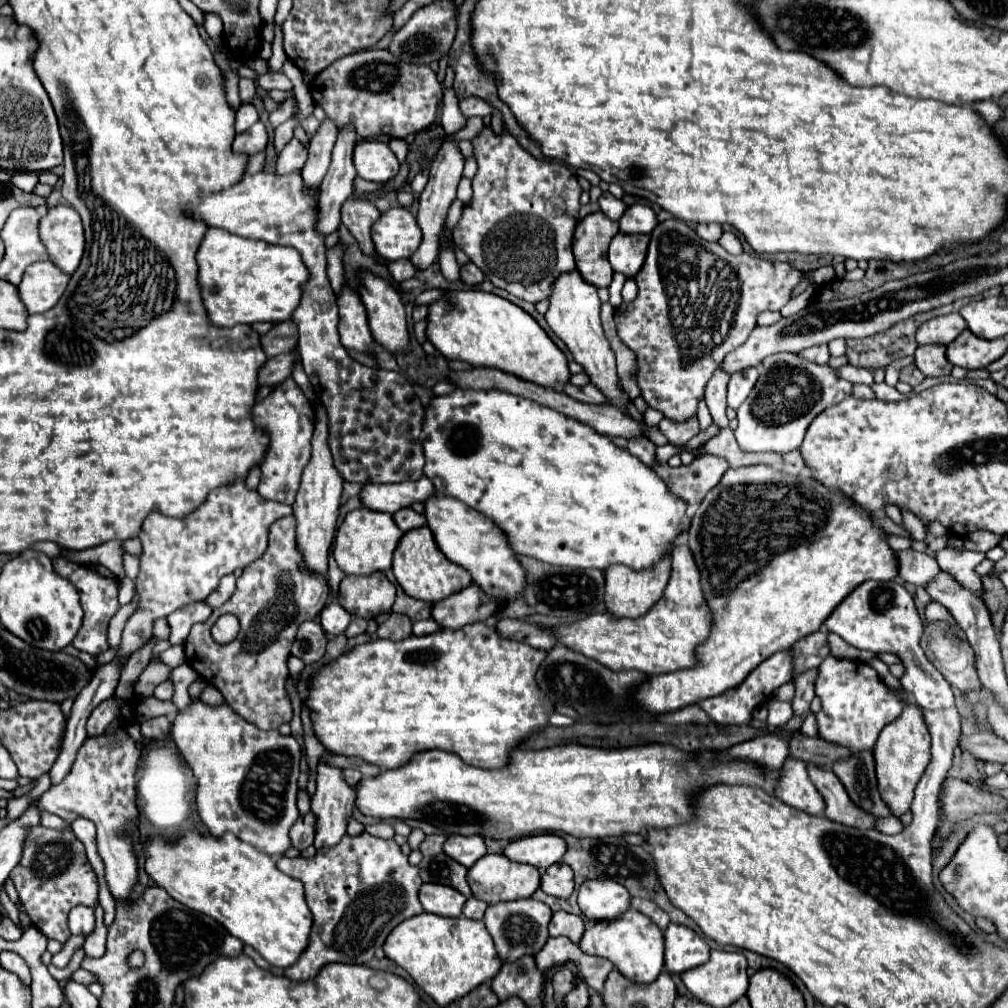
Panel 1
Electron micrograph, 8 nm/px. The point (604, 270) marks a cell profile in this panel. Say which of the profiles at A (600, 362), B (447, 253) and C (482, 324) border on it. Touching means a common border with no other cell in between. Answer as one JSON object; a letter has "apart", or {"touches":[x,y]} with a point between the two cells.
{"A":{"touches":[584,279]},"B":"apart","C":"apart"}

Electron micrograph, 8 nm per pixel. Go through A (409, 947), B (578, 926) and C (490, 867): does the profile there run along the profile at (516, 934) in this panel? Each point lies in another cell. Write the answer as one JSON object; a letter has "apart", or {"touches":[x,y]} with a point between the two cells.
{"A":{"touches":[492,941]},"B":{"touches":[548,924]},"C":{"touches":[509,900]}}

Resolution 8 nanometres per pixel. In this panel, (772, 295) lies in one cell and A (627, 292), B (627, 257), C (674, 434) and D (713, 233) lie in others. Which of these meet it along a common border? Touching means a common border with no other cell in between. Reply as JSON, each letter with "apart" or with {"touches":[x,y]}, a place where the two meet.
{"A":{"touches":[636,294]},"B":{"touches":[645,256]},"C":{"touches":[679,422]},"D":{"touches":[701,237]}}

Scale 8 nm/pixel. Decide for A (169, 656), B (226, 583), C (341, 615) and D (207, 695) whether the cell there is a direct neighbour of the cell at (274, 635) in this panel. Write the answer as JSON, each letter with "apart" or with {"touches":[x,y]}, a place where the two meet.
{"A":{"touches":[184,654]},"B":{"touches":[230,596]},"C":{"touches":[320,611]},"D":{"touches":[219,690]}}

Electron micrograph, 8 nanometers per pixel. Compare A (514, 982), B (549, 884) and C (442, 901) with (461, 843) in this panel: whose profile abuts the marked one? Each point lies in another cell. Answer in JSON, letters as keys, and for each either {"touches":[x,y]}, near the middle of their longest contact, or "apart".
{"A":"apart","B":"apart","C":"apart"}

